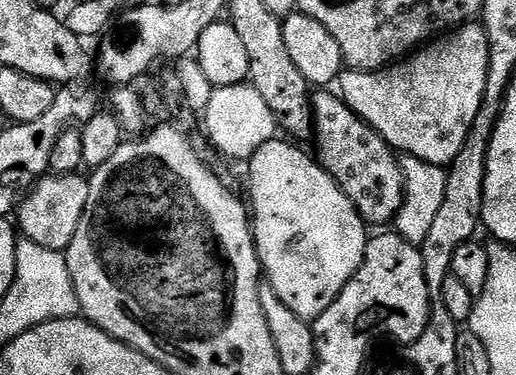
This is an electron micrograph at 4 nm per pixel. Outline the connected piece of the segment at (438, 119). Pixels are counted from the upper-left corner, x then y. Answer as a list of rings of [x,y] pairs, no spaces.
[[[465,23],[447,35],[437,36],[431,43],[417,48],[407,59],[401,60],[399,64],[393,63],[387,69],[378,69],[375,73],[359,73],[357,69],[341,72],[338,93],[393,149],[426,163],[448,167],[466,143],[467,133],[482,105],[487,69],[488,45],[484,26],[480,23]]]

